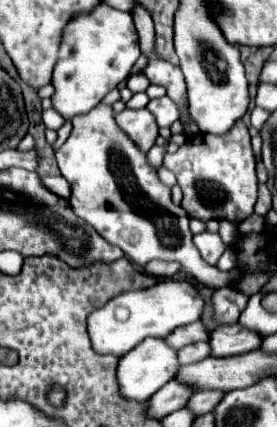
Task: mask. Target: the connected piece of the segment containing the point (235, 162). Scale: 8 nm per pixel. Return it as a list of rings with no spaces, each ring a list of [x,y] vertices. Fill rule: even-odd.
[[[237,123],[229,135],[197,135],[187,139],[177,153],[167,153],[163,165],[177,175],[177,183],[183,191],[181,207],[189,217],[199,221],[227,219],[241,223],[253,215],[257,201],[257,175],[255,155],[251,149],[251,135],[243,123]]]

